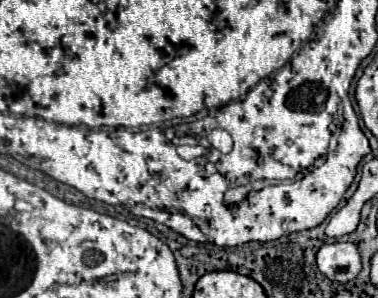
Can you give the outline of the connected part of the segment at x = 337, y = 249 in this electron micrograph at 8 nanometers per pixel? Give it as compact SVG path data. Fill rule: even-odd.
M352 242L324 244L316 254L316 262L320 272L336 282L348 282L356 278L358 272L362 270L358 246Z

